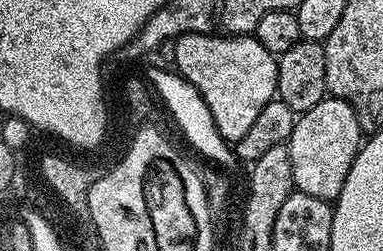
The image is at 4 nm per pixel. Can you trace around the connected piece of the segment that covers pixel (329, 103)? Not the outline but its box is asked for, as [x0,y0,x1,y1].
[286,95,362,202]

